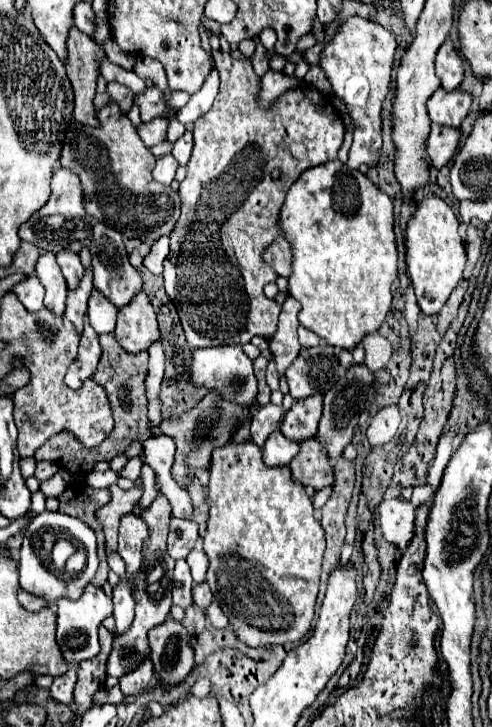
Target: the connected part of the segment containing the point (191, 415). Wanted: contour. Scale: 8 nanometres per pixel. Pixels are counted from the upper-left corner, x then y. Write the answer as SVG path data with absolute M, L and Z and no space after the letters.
M212 391L212 393L208 393L194 409L186 411L184 415L174 417L174 419L164 419L158 429L154 429L154 427L150 425L150 429L152 429L154 435L160 435L160 433L162 433L162 435L168 435L168 437L172 437L174 443L176 443L176 457L174 457L174 467L172 467L172 477L174 477L174 481L176 481L180 487L186 487L188 481L194 477L194 469L196 469L196 467L206 467L206 469L208 469L212 449L214 449L216 445L224 445L228 439L232 439L232 435L236 433L238 425L246 419L246 415L248 415L248 407L240 407L240 405L236 405L236 403L222 401L222 399L218 399L216 393Z

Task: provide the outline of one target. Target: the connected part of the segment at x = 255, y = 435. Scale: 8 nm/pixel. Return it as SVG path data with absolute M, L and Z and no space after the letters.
M268 403L268 405L260 407L258 413L254 415L252 427L250 427L250 431L252 431L252 441L254 441L258 447L262 447L264 441L268 439L268 435L280 429L282 417L284 417L284 409L278 407L278 405L274 405L274 403Z

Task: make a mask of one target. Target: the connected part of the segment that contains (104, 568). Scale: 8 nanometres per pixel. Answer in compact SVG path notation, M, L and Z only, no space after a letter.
M98 527L98 531L96 531L96 537L98 537L98 559L100 559L100 567L98 567L98 571L96 571L96 577L94 577L90 583L96 585L96 587L102 587L102 585L106 583L106 579L108 579L110 567L108 567L108 563L106 563L106 553L104 553L104 533L100 531L100 527Z

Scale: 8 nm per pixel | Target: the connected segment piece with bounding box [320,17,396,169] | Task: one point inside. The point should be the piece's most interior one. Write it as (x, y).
(358, 61)

